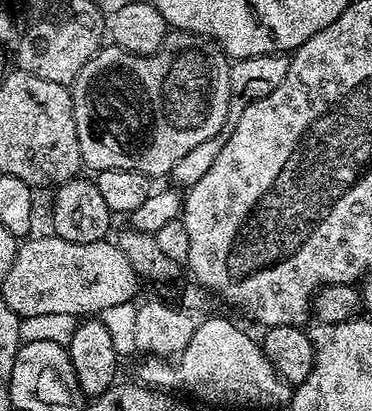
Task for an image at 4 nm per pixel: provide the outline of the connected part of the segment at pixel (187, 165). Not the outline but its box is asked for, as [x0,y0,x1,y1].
[171,53,290,187]

